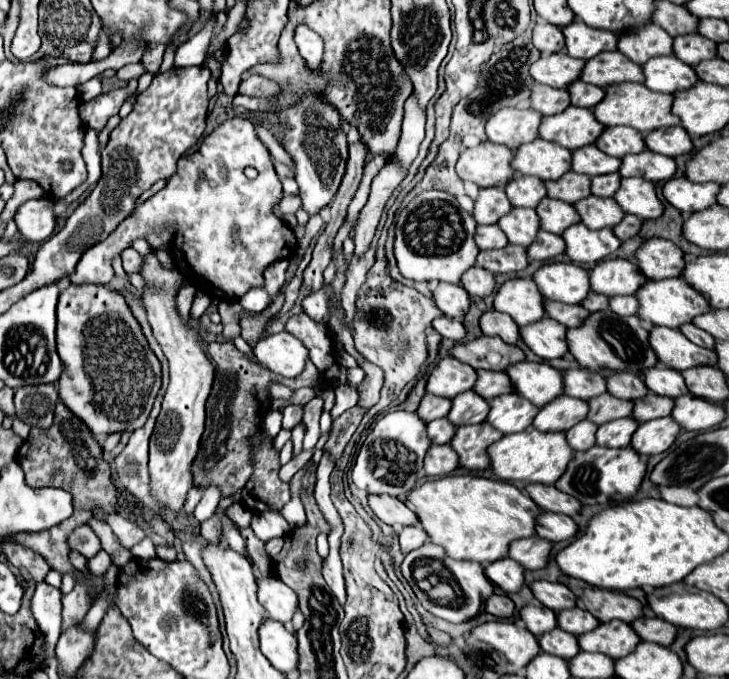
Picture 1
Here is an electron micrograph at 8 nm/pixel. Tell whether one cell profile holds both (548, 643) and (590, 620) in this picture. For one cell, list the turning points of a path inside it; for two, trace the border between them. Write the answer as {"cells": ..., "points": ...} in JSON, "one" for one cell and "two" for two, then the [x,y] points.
{"cells":"two","points":[[557,627],[559,627],[561,630],[570,632],[571,634],[575,634],[575,636],[578,636]]}

